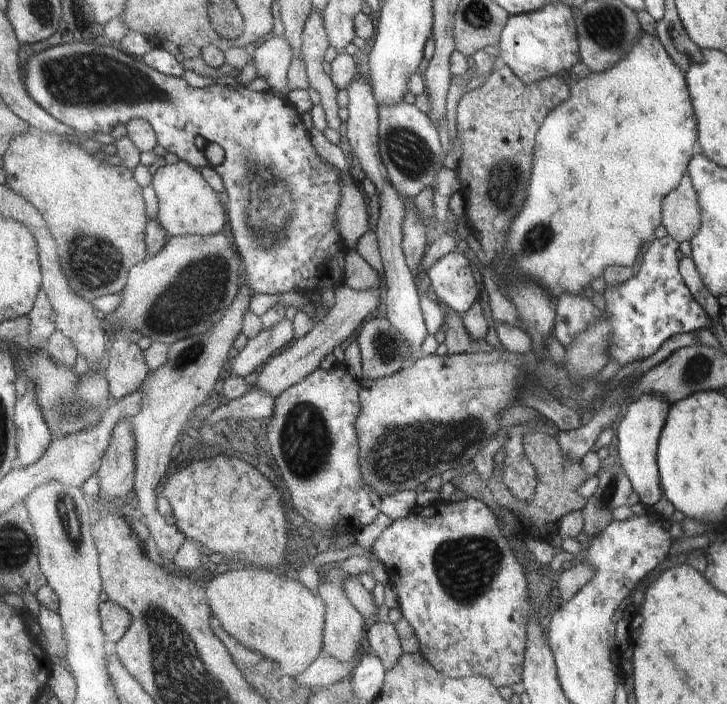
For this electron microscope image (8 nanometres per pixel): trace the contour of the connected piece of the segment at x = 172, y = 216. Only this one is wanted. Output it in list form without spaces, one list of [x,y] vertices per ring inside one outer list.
[[[179,160],[174,164],[160,164],[154,169],[152,188],[158,198],[158,221],[173,237],[209,236],[219,234],[227,226],[226,206],[219,202],[217,193],[199,169]]]

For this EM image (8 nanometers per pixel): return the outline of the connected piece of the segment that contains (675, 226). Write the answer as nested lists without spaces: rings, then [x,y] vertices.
[[[687,174],[681,177],[679,184],[661,200],[661,216],[660,224],[665,227],[667,234],[681,244],[687,244],[691,236],[695,236],[697,228],[699,228],[700,214],[699,204],[697,202],[697,194],[693,190],[691,180]]]

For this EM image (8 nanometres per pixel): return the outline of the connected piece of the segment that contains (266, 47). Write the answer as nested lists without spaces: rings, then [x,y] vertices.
[[[283,34],[266,40],[260,47],[256,48],[253,58],[257,67],[257,76],[268,80],[272,88],[281,90],[287,96],[289,88],[289,66],[293,60],[293,46]]]

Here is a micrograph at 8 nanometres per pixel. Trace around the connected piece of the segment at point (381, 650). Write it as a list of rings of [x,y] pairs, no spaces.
[[[375,622],[368,630],[372,652],[383,662],[387,671],[395,668],[404,650],[395,625],[391,622]]]

